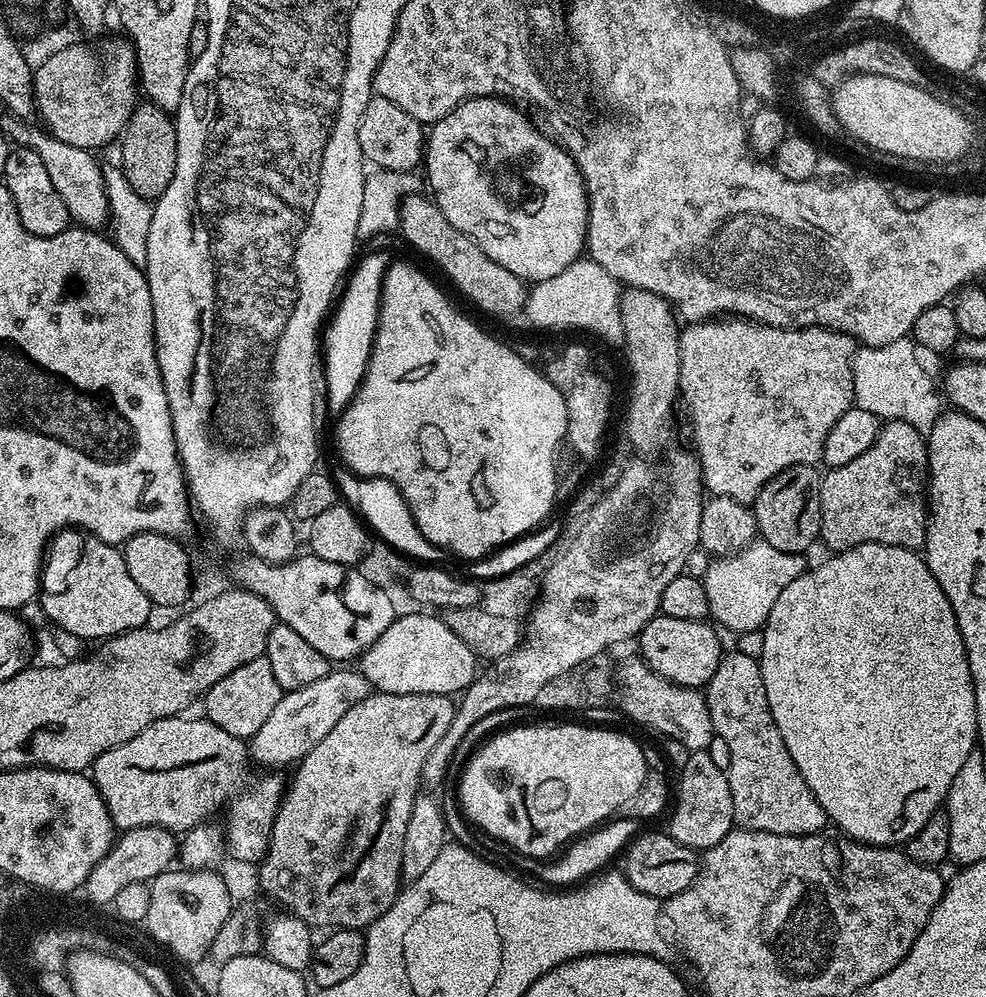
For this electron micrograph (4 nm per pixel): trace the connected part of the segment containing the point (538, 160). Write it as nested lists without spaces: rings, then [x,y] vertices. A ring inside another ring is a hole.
[[[475,96],[473,100],[464,101],[453,112],[431,125],[426,136],[426,168],[428,164],[426,184],[432,187],[431,195],[442,210],[442,214],[446,214],[446,222],[450,222],[450,226],[458,226],[458,230],[469,236],[483,252],[490,254],[490,258],[494,258],[498,266],[506,266],[506,270],[510,270],[510,274],[514,274],[519,280],[539,282],[546,278],[554,278],[554,274],[562,274],[566,266],[581,259],[585,251],[584,239],[588,229],[588,190],[584,187],[584,176],[580,173],[580,167],[574,162],[567,148],[557,141],[556,145],[550,137],[543,136],[515,106],[517,107],[515,103],[499,96]]]

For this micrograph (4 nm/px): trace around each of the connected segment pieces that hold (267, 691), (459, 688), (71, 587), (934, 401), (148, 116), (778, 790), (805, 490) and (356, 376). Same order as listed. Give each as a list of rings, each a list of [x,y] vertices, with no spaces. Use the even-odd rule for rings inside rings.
[[[259,656],[254,658],[254,662],[246,662],[246,666],[238,666],[238,670],[230,670],[222,682],[214,682],[214,686],[210,686],[210,690],[202,697],[203,715],[222,726],[226,734],[250,738],[264,725],[266,718],[270,718],[281,695],[282,689],[278,686],[278,678],[274,678],[268,657]]]
[[[416,610],[409,616],[397,615],[396,621],[386,626],[386,634],[378,638],[378,642],[370,645],[364,655],[359,657],[358,668],[366,679],[372,683],[377,692],[390,694],[438,694],[439,696],[452,696],[463,693],[464,689],[476,679],[478,675],[477,656],[472,653],[470,646],[446,626],[443,618],[436,614],[429,614],[424,610]]]
[[[95,538],[85,539],[75,563],[66,588],[43,601],[45,614],[57,624],[55,627],[59,631],[79,636],[85,642],[91,642],[95,636],[104,642],[149,623],[148,615],[154,611],[152,600],[142,594],[138,582],[130,578],[123,551],[117,545]]]
[[[909,337],[887,343],[886,346],[857,347],[855,355],[852,356],[852,394],[855,407],[867,410],[886,422],[890,420],[907,422],[914,429],[925,434],[932,429],[934,422],[942,414],[941,397],[938,392],[936,394],[932,380],[922,366],[917,353],[919,354],[917,345]]]
[[[149,100],[137,103],[120,136],[120,167],[132,190],[154,202],[166,190],[177,166],[177,132],[175,119]]]
[[[735,650],[729,652],[729,656],[727,653],[720,657],[718,670],[714,670],[714,678],[710,678],[706,686],[706,699],[715,735],[721,736],[726,746],[730,746],[730,766],[726,771],[730,794],[734,798],[735,827],[787,836],[823,833],[824,824],[829,823],[828,815],[822,810],[818,798],[814,798],[810,786],[806,786],[798,766],[794,766],[794,758],[790,758],[790,750],[786,750],[782,742],[782,734],[778,734],[778,726],[774,726],[774,718],[766,702],[766,686],[762,682],[759,659]]]
[[[811,464],[790,466],[786,470],[782,470],[782,474],[770,478],[770,482],[766,482],[766,486],[762,486],[762,490],[757,494],[754,501],[756,530],[759,539],[766,541],[770,546],[774,546],[774,550],[804,554],[807,553],[806,550],[812,543],[817,543],[820,540],[821,473],[816,471],[817,469]]]
[[[384,250],[368,253],[351,269],[337,304],[322,334],[322,384],[326,386],[328,408],[333,414],[344,411],[360,388],[367,372],[373,338],[376,337],[382,282],[392,257]]]

